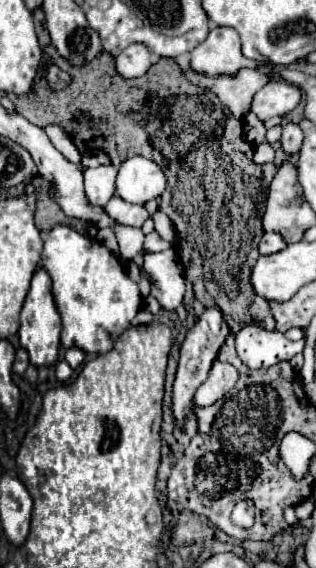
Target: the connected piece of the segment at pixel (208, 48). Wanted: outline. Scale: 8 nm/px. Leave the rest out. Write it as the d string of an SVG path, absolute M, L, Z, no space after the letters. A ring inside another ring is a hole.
M212 28L208 38L190 52L190 66L206 76L236 74L240 68L276 66L272 62L250 60L240 52L240 38L234 28Z

